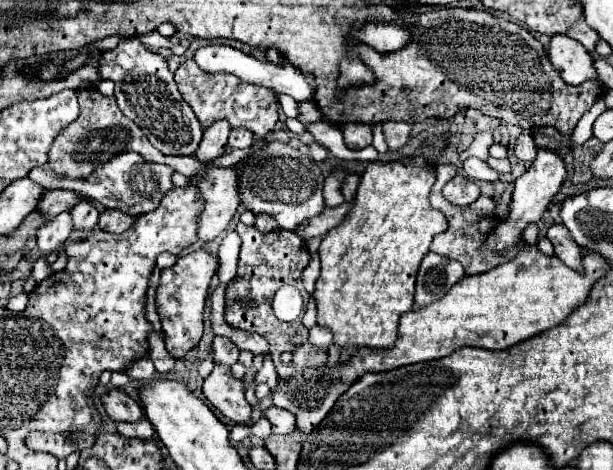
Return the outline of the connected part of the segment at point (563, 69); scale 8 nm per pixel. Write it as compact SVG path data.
M550 37L548 57L568 85L580 85L588 79L596 79L596 69L592 65L590 53L582 49L582 45L578 45L578 41L572 37Z

